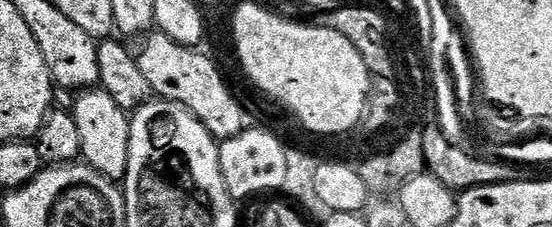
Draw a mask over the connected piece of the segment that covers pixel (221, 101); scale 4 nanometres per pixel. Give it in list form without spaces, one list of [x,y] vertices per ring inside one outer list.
[[[153,30],[144,41],[135,60],[138,69],[149,81],[153,96],[168,99],[194,113],[194,117],[206,125],[206,129],[217,141],[242,134],[250,123],[248,111],[236,100],[235,93],[228,88],[223,73],[216,68],[210,56],[203,55],[203,50],[182,45],[158,30]]]

